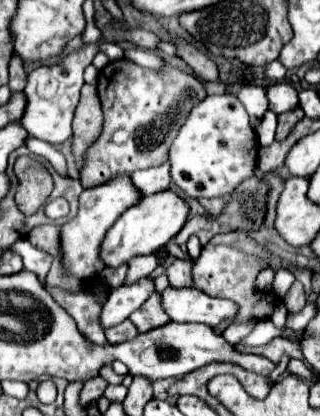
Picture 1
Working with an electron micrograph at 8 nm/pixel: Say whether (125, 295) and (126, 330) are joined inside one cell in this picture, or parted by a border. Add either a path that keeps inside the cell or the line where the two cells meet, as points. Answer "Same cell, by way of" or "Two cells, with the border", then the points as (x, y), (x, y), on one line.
Two cells, with the border (105, 331), (108, 330), (108, 328), (116, 326), (116, 324), (120, 324), (120, 322), (124, 322), (124, 320), (129, 319)

